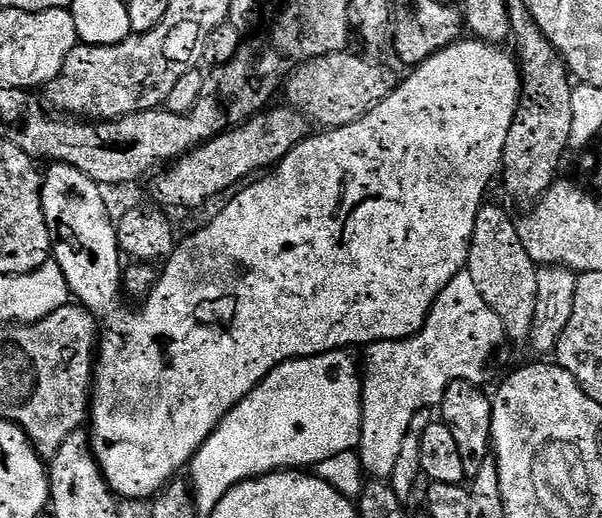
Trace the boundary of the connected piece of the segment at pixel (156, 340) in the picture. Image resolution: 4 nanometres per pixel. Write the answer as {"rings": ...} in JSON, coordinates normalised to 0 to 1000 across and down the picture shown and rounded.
{"rings":[[[769,73],[769,75],[766,75],[766,77],[762,77],[762,79],[761,79],[761,83],[759,83],[759,85],[746,85],[746,87],[744,87],[744,91],[741,91],[741,93],[739,93],[739,95],[738,95],[738,97],[734,97],[734,98],[731,98],[731,100],[728,100],[728,102],[726,102],[726,106],[723,106],[723,108],[719,108],[719,110],[718,110],[718,112],[714,112],[714,114],[711,114],[711,116],[706,116],[706,120],[703,120],[703,124],[698,124],[698,125],[693,125],[693,129],[689,129],[689,131],[688,131],[688,133],[686,133],[686,137],[683,137],[683,139],[688,139],[688,141],[684,141],[684,143],[683,143],[683,147],[681,147],[681,149],[678,149],[678,151],[676,151],[676,154],[674,154],[674,149],[673,149],[673,153],[669,153],[669,154],[668,154],[668,156],[666,156],[666,162],[664,162],[664,164],[663,164],[663,166],[661,166],[661,170],[658,170],[658,172],[656,172],[656,176],[654,176],[654,178],[653,178],[653,181],[651,181],[651,183],[648,183],[648,187],[646,187],[646,189],[643,189],[643,193],[640,193],[640,195],[638,195],[638,197],[631,197],[631,199],[630,199],[630,201],[628,201],[628,203],[626,203],[626,205],[625,205],[625,212],[618,212],[618,214],[616,214],[616,216],[613,216],[613,220],[611,220],[611,222],[608,222],[608,226],[605,226],[605,230],[601,230],[601,232],[600,232],[600,234],[598,234],[598,236],[591,236],[591,237],[590,237],[590,239],[580,239],[580,241],[578,241],[578,243],[571,243],[571,245],[570,245],[570,247],[551,247],[551,249],[547,249],[547,251],[535,251],[535,253],[530,253],[530,257],[532,257],[532,259],[530,259],[530,263],[527,263],[527,259],[522,259],[522,261],[517,261],[517,263],[515,263],[515,264],[513,264],[513,266],[510,266],[510,268],[507,268],[507,270],[503,270],[503,272],[502,272],[502,276],[500,276],[500,278],[493,278],[493,280],[492,280],[492,284],[488,284],[488,288],[487,288],[487,290],[485,290],[485,292],[483,292],[483,293],[480,293],[480,295],[478,295],[478,297],[477,297],[477,299],[475,299],[475,303],[473,303],[473,305],[472,305],[472,307],[468,307],[468,311],[467,311],[467,313],[463,313],[463,317],[457,317],[457,319],[455,319],[455,322],[453,322],[453,324],[450,324],[450,326],[447,326],[447,330],[444,330],[444,332],[442,332],[442,334],[440,334],[440,338],[437,338],[437,340],[435,340],[435,342],[434,342],[434,344],[429,344],[429,346],[435,346],[435,344],[437,344],[437,347],[429,347],[429,346],[424,346],[424,347],[422,347],[422,349],[420,349],[420,351],[415,351],[415,353],[410,353],[410,355],[409,355],[409,357],[407,357],[407,361],[404,361],[404,363],[402,363],[402,365],[400,365],[400,369],[397,369],[397,371],[395,371],[395,373],[394,373],[394,375],[389,375],[389,376],[395,376],[395,375],[397,375],[397,378],[389,378],[389,376],[384,376],[384,378],[382,378],[382,380],[380,380],[380,384],[382,384],[382,382],[384,382],[384,386],[382,386],[382,388],[379,388],[379,390],[377,390],[377,394],[375,394],[375,396],[372,396],[372,398],[370,398],[370,402],[369,402],[369,403],[365,403],[365,405],[364,405],[364,409],[362,409],[362,411],[359,411],[359,413],[357,413],[357,417],[355,417],[355,419],[352,419],[352,421],[350,421],[350,425],[349,425],[349,427],[346,427],[346,429],[344,429],[344,432],[342,432],[342,440],[336,440],[336,442],[332,442],[332,444],[331,444],[331,448],[322,448],[322,450],[319,450],[319,452],[317,452],[317,456],[316,456],[316,458],[312,458],[312,459],[311,459],[311,463],[309,463],[309,465],[306,465],[306,467],[304,467],[304,471],[302,471],[302,465],[301,465],[301,469],[297,469],[297,471],[296,471],[296,473],[294,473],[294,477],[291,477],[291,481],[289,481],[289,486],[287,486],[287,490],[286,490],[286,492],[284,492],[284,494],[282,494],[282,498],[281,498],[281,502],[277,502],[277,504],[274,504],[274,510],[272,510],[272,515],[271,515],[271,517],[276,517],[276,519],[272,519],[272,521],[271,521],[271,525],[269,525],[269,535],[266,535],[266,537],[264,537],[264,541],[262,541],[262,550],[259,550],[259,552],[257,552],[257,556],[254,556],[254,554],[251,554],[251,556],[249,556],[249,558],[248,558],[248,571],[246,571],[246,573],[244,573],[244,577],[243,577],[243,579],[238,579],[238,583],[236,583],[236,585],[234,585],[234,587],[233,587],[233,593],[231,593],[231,595],[229,595],[229,597],[228,597],[228,598],[231,598],[231,602],[221,602],[221,598],[219,598],[219,597],[216,597],[216,595],[196,595],[196,577],[199,577],[199,575],[201,575],[201,571],[206,571],[206,560],[204,560],[204,568],[203,568],[203,502],[204,502],[204,504],[206,504],[206,494],[204,494],[204,488],[203,488],[203,486],[201,486],[201,485],[199,485],[199,481],[198,481],[198,475],[196,475],[196,442],[194,442],[194,438],[193,438],[193,432],[191,432],[191,427],[189,427],[189,425],[188,425],[188,423],[186,423],[186,425],[184,425],[184,427],[183,427],[183,417],[181,417],[181,413],[179,413],[179,411],[176,411],[176,409],[169,409],[169,371],[171,371],[171,365],[169,365],[169,363],[168,363],[168,361],[166,361],[166,359],[164,359],[164,357],[163,357],[163,353],[161,353],[161,351],[159,351],[159,349],[158,349],[158,347],[154,347],[154,346],[153,346],[153,344],[146,344],[146,336],[133,336],[133,328],[126,328],[126,326],[125,326],[125,324],[121,324],[121,322],[120,322],[120,320],[113,320],[113,319],[111,319],[111,317],[93,317],[93,315],[85,315],[85,317],[83,317],[83,319],[81,319],[81,322],[78,322],[78,324],[83,324],[83,326],[80,326],[80,328],[78,328],[78,326],[75,326],[75,332],[73,332],[73,346],[71,346],[71,349],[70,349],[70,396],[71,396],[71,398],[73,398],[73,413],[75,413],[75,415],[76,415],[76,432],[78,432],[78,436],[80,436],[80,438],[83,438],[83,461],[85,461],[85,465],[86,465],[86,502],[88,502],[88,508],[93,508],[93,510],[96,510],[96,512],[98,512],[98,514],[100,514],[100,521],[101,521],[101,523],[103,523],[103,533],[105,533],[105,537],[106,537],[106,539],[108,539],[108,541],[110,541],[110,542],[111,542],[111,544],[113,544],[113,552],[115,552],[115,554],[116,554],[116,569],[118,569],[118,573],[121,573],[121,577],[123,577],[123,579],[125,579],[125,581],[128,581],[128,585],[131,585],[131,587],[135,587],[135,589],[136,589],[136,593],[140,593],[140,595],[143,595],[143,597],[146,597],[146,600],[148,600],[148,602],[150,602],[150,604],[151,604],[151,608],[154,608],[154,610],[156,610],[156,616],[158,616],[158,618],[161,618],[161,620],[163,620],[163,624],[164,624],[164,627],[166,627],[166,654],[164,654],[164,656],[163,656],[163,658],[161,658],[161,664],[159,664],[159,687],[161,687],[161,695],[159,695],[159,701],[158,701],[158,705],[156,705],[156,737],[154,737],[154,743],[153,743],[153,755],[151,755],[151,759],[150,759],[150,786],[148,786],[148,790],[146,790],[146,828],[148,828],[148,826],[150,826],[150,834],[148,834],[148,832],[146,832],[146,847],[148,847],[148,851],[150,851],[150,855],[151,855],[151,859],[153,859],[153,871],[154,871],[154,876],[156,876],[156,886],[158,886],[158,888],[161,888],[161,892],[163,892],[163,905],[164,905],[164,907],[168,907],[168,911],[169,911],[169,913],[171,913],[171,915],[173,915],[173,923],[174,923],[174,925],[176,925],[176,934],[178,934],[178,936],[179,936],[179,940],[183,940],[183,946],[184,946],[184,950],[188,950],[188,952],[189,952],[189,956],[191,956],[191,959],[196,959],[196,961],[201,961],[201,963],[203,963],[203,965],[204,965],[204,967],[208,967],[208,965],[206,965],[206,963],[209,963],[209,965],[243,965],[243,963],[244,963],[244,965],[243,965],[243,967],[248,967],[248,965],[249,965],[249,963],[251,963],[251,961],[254,961],[254,959],[257,959],[257,958],[261,958],[261,956],[262,956],[262,952],[264,952],[264,950],[267,950],[267,948],[269,948],[269,944],[271,944],[271,942],[274,942],[274,940],[276,940],[276,936],[277,936],[277,934],[281,934],[281,932],[284,932],[284,929],[287,929],[287,927],[289,927],[289,925],[291,925],[291,921],[294,921],[294,919],[289,919],[289,917],[292,917],[292,915],[294,915],[294,911],[296,911],[296,909],[299,909],[299,907],[301,907],[301,903],[302,903],[302,909],[304,909],[304,905],[307,905],[307,903],[309,903],[309,902],[311,902],[311,898],[314,898],[314,894],[316,894],[316,890],[317,890],[317,888],[321,888],[321,886],[322,886],[322,878],[324,878],[324,876],[327,876],[327,873],[329,873],[329,871],[331,871],[331,869],[332,869],[332,861],[334,861],[334,859],[336,859],[336,857],[337,857],[337,853],[341,853],[341,851],[342,851],[342,847],[346,847],[346,844],[347,844],[347,842],[349,842],[349,840],[352,840],[352,838],[354,838],[354,836],[355,836],[355,832],[357,832],[357,830],[359,830],[359,828],[360,828],[360,826],[362,826],[362,817],[365,817],[365,813],[367,813],[367,811],[370,811],[370,807],[372,807],[372,805],[374,805],[374,803],[377,803],[377,799],[379,799],[379,797],[382,797],[382,793],[385,793],[385,792],[387,792],[387,790],[389,790],[389,788],[390,788],[390,784],[394,784],[394,780],[395,780],[395,778],[399,778],[399,774],[400,774],[400,772],[404,772],[404,770],[405,770],[405,766],[409,766],[409,764],[414,764],[414,761],[415,761],[415,755],[419,755],[419,751],[420,751],[420,749],[422,749],[422,747],[425,747],[425,745],[427,745],[427,743],[429,743],[429,741],[430,741],[430,737],[434,737],[434,736],[435,736],[435,734],[437,734],[437,730],[439,730],[439,728],[442,728],[442,726],[444,726],[444,724],[445,724],[445,722],[447,722],[447,720],[449,720],[449,718],[450,718],[450,716],[452,716],[452,714],[458,714],[458,712],[460,712],[460,710],[462,710],[462,708],[465,708],[465,705],[467,705],[467,703],[470,703],[470,701],[472,701],[472,699],[478,699],[478,697],[480,697],[480,695],[497,695],[497,693],[498,693],[498,691],[505,691],[505,689],[507,689],[507,687],[530,687],[530,685],[532,685],[532,683],[538,683],[538,681],[540,681],[540,680],[558,680],[558,678],[563,678],[563,676],[581,676],[581,674],[586,674],[586,670],[585,670],[585,668],[586,668],[586,664],[601,664],[601,666],[600,666],[600,668],[613,668],[613,666],[618,666],[618,664],[623,664],[623,662],[625,662],[625,660],[638,660],[638,658],[640,658],[640,656],[674,656],[674,654],[676,654],[676,653],[679,653],[679,649],[689,649],[689,647],[693,647],[693,643],[694,643],[694,641],[696,641],[696,639],[699,639],[699,635],[701,635],[701,633],[703,633],[703,631],[704,631],[704,627],[706,627],[706,625],[708,625],[708,616],[711,616],[711,612],[714,612],[714,595],[716,595],[716,591],[719,591],[719,589],[721,589],[721,587],[723,587],[723,585],[724,585],[724,581],[726,581],[726,579],[728,579],[728,577],[729,577],[729,573],[733,573],[733,571],[728,571],[728,569],[731,569],[731,568],[733,568],[733,564],[734,564],[734,562],[738,562],[738,560],[739,560],[739,556],[741,556],[741,554],[744,554],[744,552],[746,552],[746,548],[748,548],[748,546],[751,546],[751,544],[752,544],[752,541],[754,541],[754,539],[757,539],[757,537],[759,537],[759,533],[761,533],[761,523],[764,523],[764,521],[766,521],[766,517],[767,517],[767,523],[769,523],[769,519],[772,519],[772,517],[774,517],[774,515],[776,515],[776,512],[779,512],[779,508],[781,508],[781,477],[782,477],[782,475],[784,475],[784,459],[786,459],[786,458],[787,458],[787,446],[789,446],[789,444],[791,444],[791,421],[792,421],[792,419],[794,419],[794,415],[796,415],[796,413],[797,413],[797,411],[801,411],[801,405],[802,405],[802,400],[804,400],[804,388],[801,388],[801,384],[804,384],[804,382],[806,382],[806,378],[807,378],[807,369],[811,369],[811,367],[812,367],[812,363],[814,363],[814,353],[817,353],[817,351],[819,351],[819,347],[821,347],[821,340],[822,340],[822,347],[824,347],[824,342],[826,342],[826,340],[827,340],[827,338],[829,338],[829,332],[831,332],[831,326],[832,326],[832,322],[834,322],[834,293],[836,293],[836,290],[839,290],[839,276],[841,276],[841,274],[844,274],[844,259],[846,259],[846,253],[847,253],[847,251],[850,251],[850,239],[852,239],[852,232],[854,232],[854,224],[855,224],[855,222],[857,222],[857,220],[859,220],[859,208],[860,208],[860,191],[862,191],[862,185],[864,185],[864,183],[865,183],[865,180],[867,180],[867,151],[865,151],[865,145],[864,145],[864,125],[862,125],[862,118],[860,118],[860,116],[859,116],[859,114],[855,114],[855,110],[854,110],[854,108],[852,108],[852,106],[849,106],[849,110],[847,110],[847,108],[846,108],[846,104],[844,104],[844,102],[841,102],[841,100],[839,100],[839,97],[837,97],[837,95],[839,95],[839,91],[834,91],[834,89],[829,89],[829,87],[824,87],[824,85],[816,85],[816,83],[812,83],[812,81],[809,81],[809,79],[806,79],[806,77],[802,77],[802,75],[799,75],[799,73]]]}

